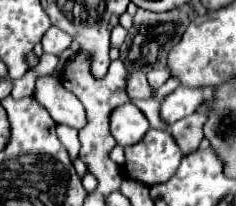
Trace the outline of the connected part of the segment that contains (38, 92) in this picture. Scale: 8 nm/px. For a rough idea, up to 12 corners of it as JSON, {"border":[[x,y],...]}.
{"border":[[41,76],[35,100],[57,124],[85,128],[87,118],[77,96],[57,78]]}

